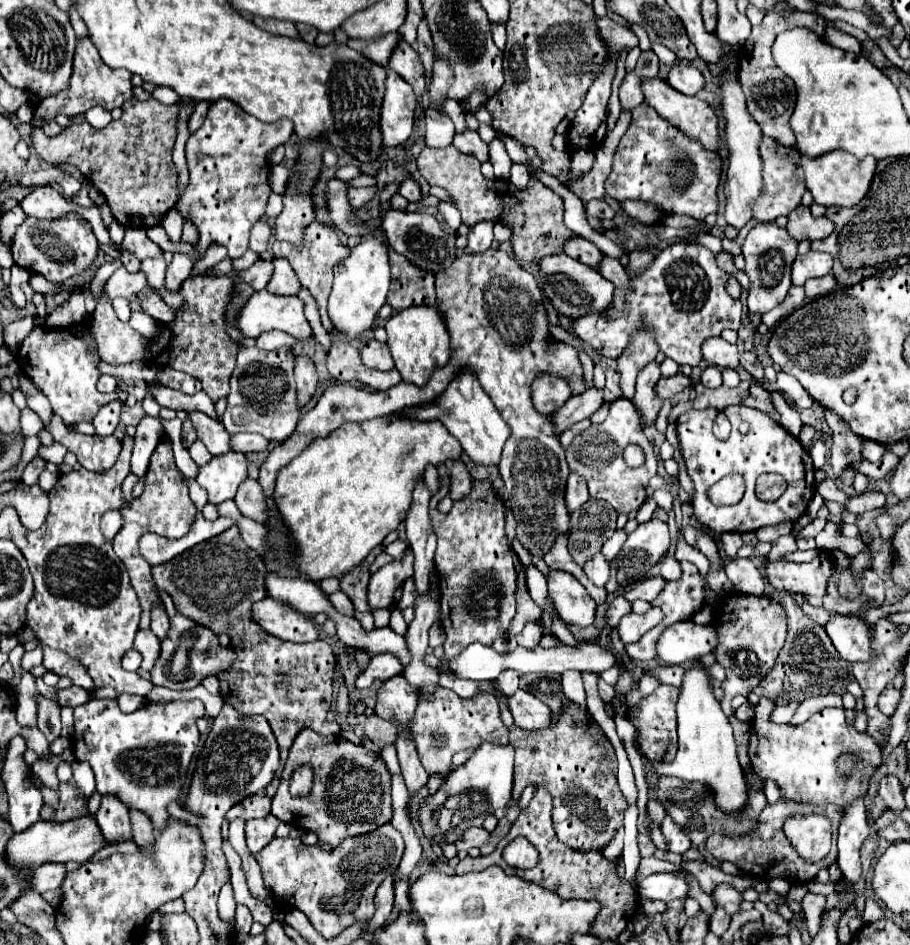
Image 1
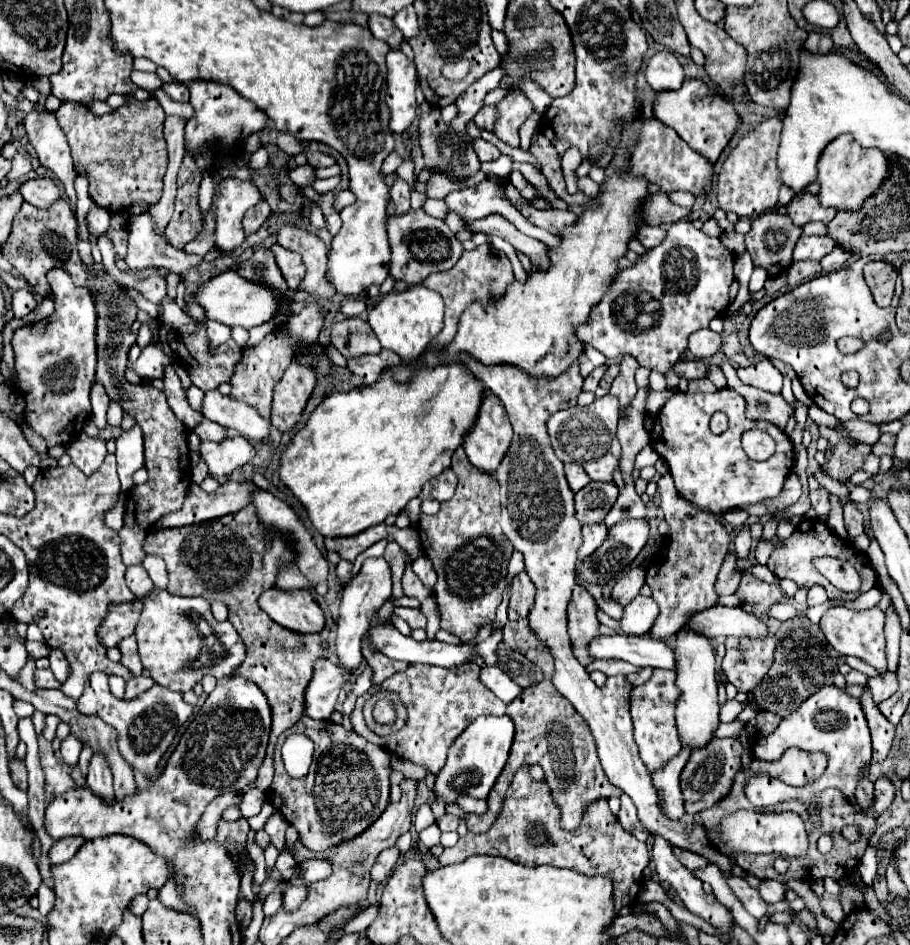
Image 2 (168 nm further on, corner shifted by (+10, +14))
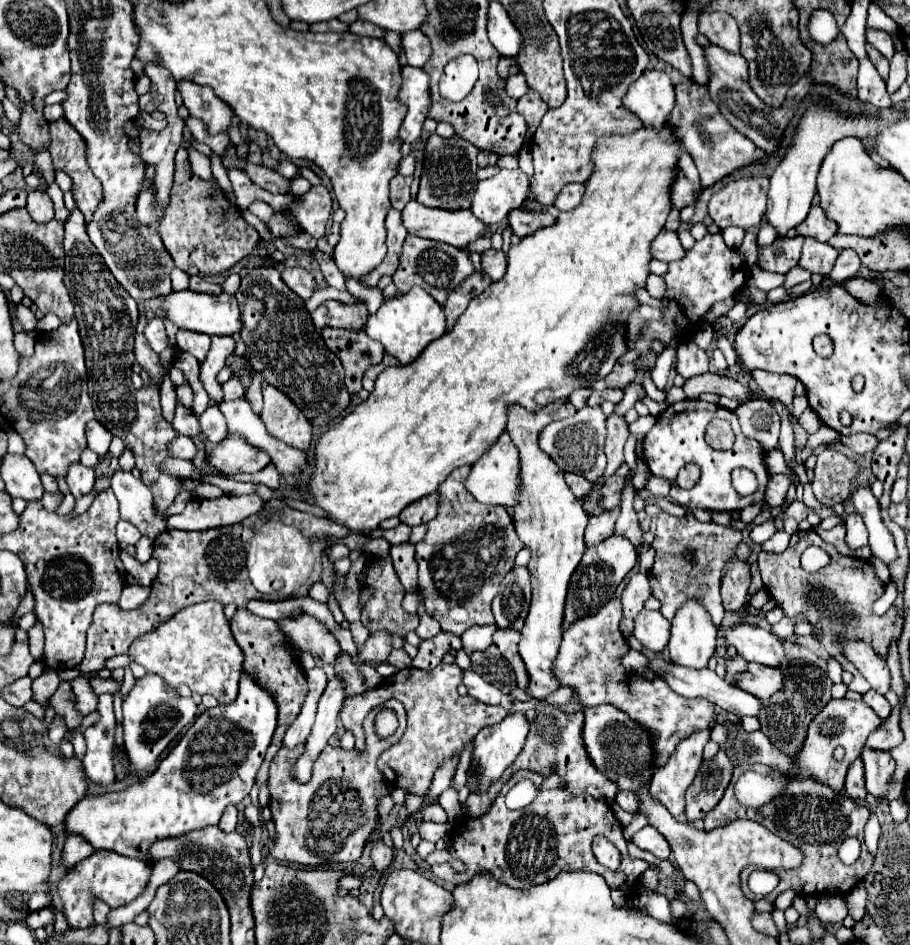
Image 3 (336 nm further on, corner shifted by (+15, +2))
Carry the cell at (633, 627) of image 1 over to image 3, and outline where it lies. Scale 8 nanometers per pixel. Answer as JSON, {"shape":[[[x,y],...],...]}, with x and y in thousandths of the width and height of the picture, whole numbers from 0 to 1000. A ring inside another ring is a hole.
{"shape":[[[708,646],[699,654],[697,673],[705,679],[708,686],[725,690],[734,684],[734,665],[736,665],[736,658],[725,648]]]}

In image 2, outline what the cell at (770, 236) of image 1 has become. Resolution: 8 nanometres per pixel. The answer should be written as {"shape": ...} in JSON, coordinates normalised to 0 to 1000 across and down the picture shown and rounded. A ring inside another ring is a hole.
{"shape":[[[841,224],[825,235],[825,243],[819,248],[819,260],[827,279],[841,284],[845,294],[852,294],[869,281],[869,267],[878,250],[880,241],[867,229]]]}

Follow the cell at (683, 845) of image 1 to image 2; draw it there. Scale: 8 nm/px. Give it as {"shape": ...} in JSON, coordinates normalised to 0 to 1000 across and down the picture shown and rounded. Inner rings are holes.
{"shape":[[[748,792],[748,796],[729,815],[718,817],[718,832],[722,834],[726,855],[729,855],[731,863],[735,863],[735,868],[740,868],[740,870],[753,861],[751,842],[748,842],[748,834],[746,834],[746,817],[755,806],[757,796],[759,796],[757,792]]]}

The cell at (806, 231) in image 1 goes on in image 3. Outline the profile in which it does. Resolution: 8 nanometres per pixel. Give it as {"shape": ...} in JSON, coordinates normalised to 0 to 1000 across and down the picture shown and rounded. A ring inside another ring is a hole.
{"shape":[[[892,218],[886,233],[875,241],[879,250],[890,250],[901,256],[910,256],[919,248],[919,235],[910,233],[908,226],[903,226],[901,218]]]}

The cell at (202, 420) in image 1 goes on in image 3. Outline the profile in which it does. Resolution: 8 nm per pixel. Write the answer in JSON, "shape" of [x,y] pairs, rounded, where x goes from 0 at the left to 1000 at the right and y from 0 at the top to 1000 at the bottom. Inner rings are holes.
{"shape":[[[149,353],[147,377],[149,377],[149,383],[156,387],[156,392],[160,392],[165,396],[165,400],[169,400],[169,402],[178,400],[178,389],[176,389],[176,383],[174,383],[174,375],[167,372],[158,353]]]}

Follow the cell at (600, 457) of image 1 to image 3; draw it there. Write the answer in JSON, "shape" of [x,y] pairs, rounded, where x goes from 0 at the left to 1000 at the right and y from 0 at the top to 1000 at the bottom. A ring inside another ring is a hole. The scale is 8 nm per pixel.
{"shape":[[[642,430],[629,442],[607,447],[593,459],[593,474],[620,497],[635,499],[648,510],[664,499],[664,466],[666,466],[666,440],[659,430]]]}

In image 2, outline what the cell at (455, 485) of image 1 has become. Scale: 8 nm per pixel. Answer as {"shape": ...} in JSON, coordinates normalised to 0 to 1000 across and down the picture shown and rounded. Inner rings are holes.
{"shape":[[[491,495],[489,499],[485,499],[480,506],[471,508],[471,510],[465,514],[460,527],[463,527],[463,529],[467,529],[467,527],[478,527],[478,529],[487,531],[487,529],[493,529],[493,527],[498,525],[500,514],[502,514],[500,499],[498,499],[496,495]]]}

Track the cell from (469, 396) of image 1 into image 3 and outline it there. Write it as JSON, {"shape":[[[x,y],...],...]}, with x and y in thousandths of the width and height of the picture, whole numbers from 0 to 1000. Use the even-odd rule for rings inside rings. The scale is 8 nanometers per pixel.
{"shape":[[[554,457],[549,466],[532,478],[532,483],[519,493],[519,499],[514,504],[514,519],[516,523],[536,535],[567,535],[569,533],[569,523],[571,523],[571,487],[569,487],[569,474],[563,470],[560,461]]]}

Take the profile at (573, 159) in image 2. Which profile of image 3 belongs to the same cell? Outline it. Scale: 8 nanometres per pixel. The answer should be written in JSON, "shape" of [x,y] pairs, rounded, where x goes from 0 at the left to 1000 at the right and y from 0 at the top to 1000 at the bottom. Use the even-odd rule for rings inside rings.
{"shape":[[[730,129],[730,133],[723,138],[712,131],[705,131],[701,140],[686,142],[686,144],[662,144],[659,148],[655,148],[655,154],[651,159],[651,184],[644,193],[644,203],[637,212],[637,218],[626,224],[615,224],[615,229],[611,231],[611,237],[602,241],[593,241],[587,248],[571,252],[569,258],[563,258],[558,265],[556,290],[549,296],[541,298],[527,313],[523,313],[516,320],[516,324],[503,337],[499,347],[490,351],[486,358],[470,364],[470,368],[466,368],[466,372],[459,377],[457,383],[448,387],[424,389],[415,398],[413,411],[407,417],[407,421],[393,428],[389,436],[382,438],[376,447],[371,447],[365,455],[354,459],[354,463],[347,470],[347,493],[345,493],[345,502],[341,510],[341,521],[345,525],[345,531],[363,544],[363,550],[378,554],[389,563],[413,559],[422,548],[437,546],[446,538],[446,533],[479,521],[479,516],[490,508],[490,504],[499,495],[508,491],[521,491],[556,455],[560,430],[569,428],[574,432],[580,432],[580,436],[591,436],[600,428],[607,428],[615,421],[624,421],[635,411],[648,411],[655,402],[673,394],[679,379],[684,379],[690,372],[688,345],[690,345],[692,330],[699,328],[699,324],[703,324],[697,309],[701,305],[710,305],[710,294],[714,292],[714,286],[712,286],[712,279],[716,275],[714,256],[725,248],[738,222],[736,199],[745,186],[743,184],[747,178],[745,167],[747,167],[747,148],[734,129]]]}

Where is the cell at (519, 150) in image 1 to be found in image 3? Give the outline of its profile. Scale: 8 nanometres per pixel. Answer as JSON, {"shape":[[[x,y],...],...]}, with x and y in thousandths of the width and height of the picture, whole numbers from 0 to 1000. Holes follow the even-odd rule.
{"shape":[[[569,74],[567,78],[560,78],[556,85],[556,99],[565,102],[565,104],[574,104],[580,97],[580,89],[576,78]]]}

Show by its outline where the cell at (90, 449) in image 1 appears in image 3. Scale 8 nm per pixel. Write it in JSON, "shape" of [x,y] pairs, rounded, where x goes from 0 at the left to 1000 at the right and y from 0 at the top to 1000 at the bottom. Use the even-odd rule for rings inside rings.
{"shape":[[[79,491],[79,495],[75,497],[75,504],[73,504],[75,516],[77,516],[81,527],[88,527],[88,525],[101,521],[103,508],[105,508],[103,506],[103,497],[95,495],[90,491]]]}

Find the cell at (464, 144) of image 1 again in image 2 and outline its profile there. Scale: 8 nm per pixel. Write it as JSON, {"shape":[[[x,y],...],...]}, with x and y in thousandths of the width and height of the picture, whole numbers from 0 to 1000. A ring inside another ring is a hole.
{"shape":[[[520,146],[520,159],[524,161],[529,171],[542,171],[542,169],[546,169],[551,165],[551,161],[542,152],[533,150],[531,146]]]}

